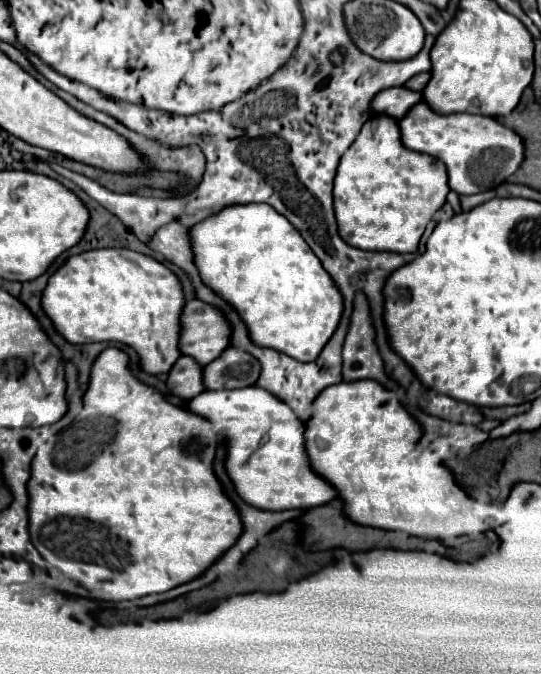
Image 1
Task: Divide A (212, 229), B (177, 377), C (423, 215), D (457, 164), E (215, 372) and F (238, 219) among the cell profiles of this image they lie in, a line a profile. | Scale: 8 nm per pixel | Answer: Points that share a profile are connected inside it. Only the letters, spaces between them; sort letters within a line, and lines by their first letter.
A F
B
C
D
E

